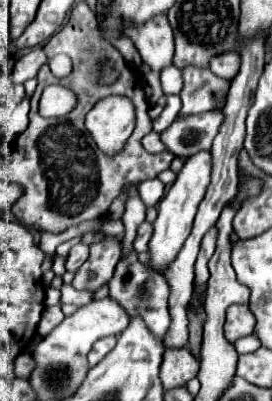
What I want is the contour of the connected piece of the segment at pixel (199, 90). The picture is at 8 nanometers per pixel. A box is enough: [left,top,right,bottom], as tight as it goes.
[179,70,231,116]

